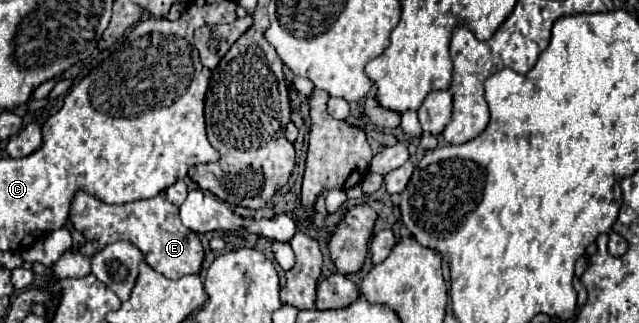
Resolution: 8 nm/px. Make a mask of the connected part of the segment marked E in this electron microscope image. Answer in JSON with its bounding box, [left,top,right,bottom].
[71,192,203,278]

